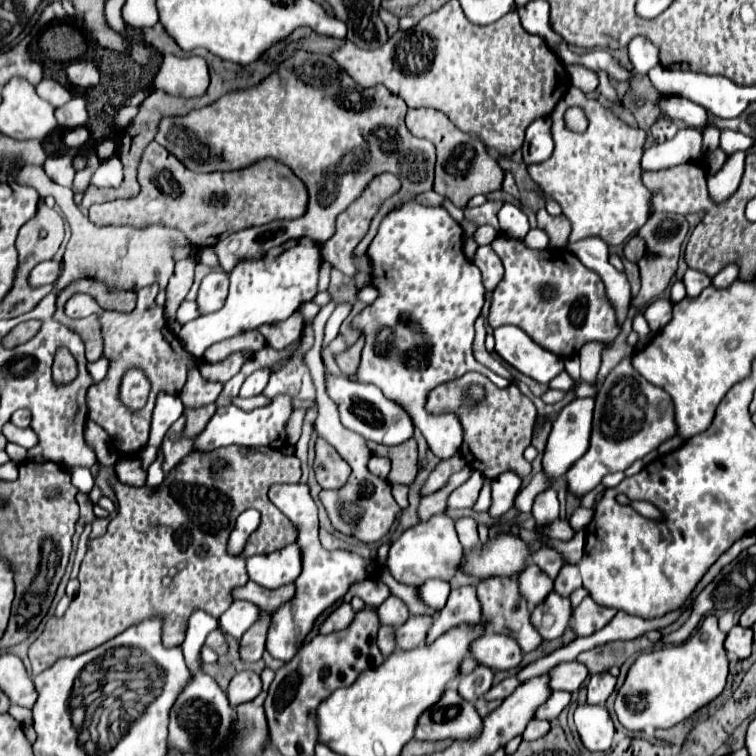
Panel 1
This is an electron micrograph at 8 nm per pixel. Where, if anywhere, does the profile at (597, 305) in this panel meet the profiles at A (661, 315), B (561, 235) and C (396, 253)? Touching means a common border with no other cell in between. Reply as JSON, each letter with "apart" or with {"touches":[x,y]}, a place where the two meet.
{"A":"apart","B":{"touches":[557,248]},"C":{"touches":[481,275]}}

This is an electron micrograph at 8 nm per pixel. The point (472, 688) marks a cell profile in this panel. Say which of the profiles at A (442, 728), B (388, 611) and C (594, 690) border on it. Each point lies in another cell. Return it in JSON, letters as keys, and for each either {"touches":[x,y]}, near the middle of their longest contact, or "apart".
{"A":{"touches":[462,697]},"B":"apart","C":"apart"}

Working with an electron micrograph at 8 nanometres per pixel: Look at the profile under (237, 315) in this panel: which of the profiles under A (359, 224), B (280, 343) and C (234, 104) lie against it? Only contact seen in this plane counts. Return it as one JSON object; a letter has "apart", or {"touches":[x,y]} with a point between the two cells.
{"A":{"touches":[320,252]},"B":{"touches":[280,321]},"C":{"touches":[311,238]}}

